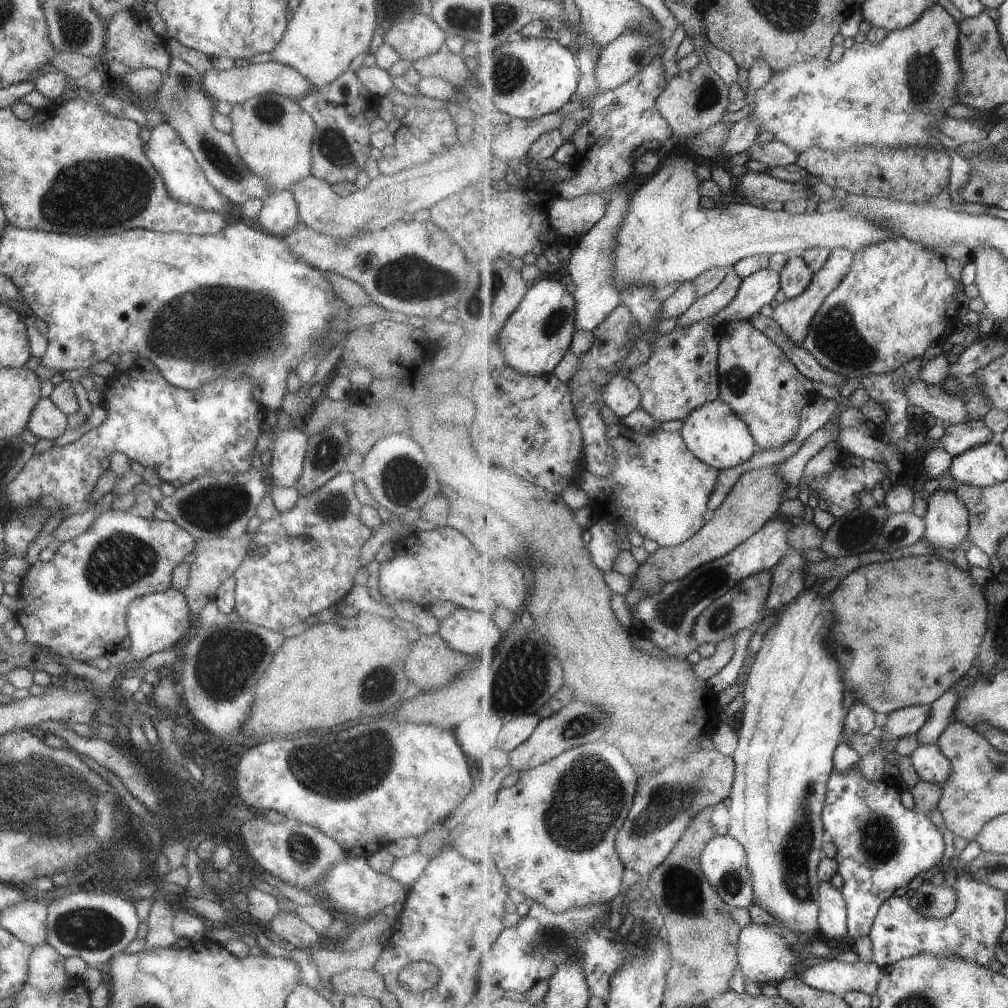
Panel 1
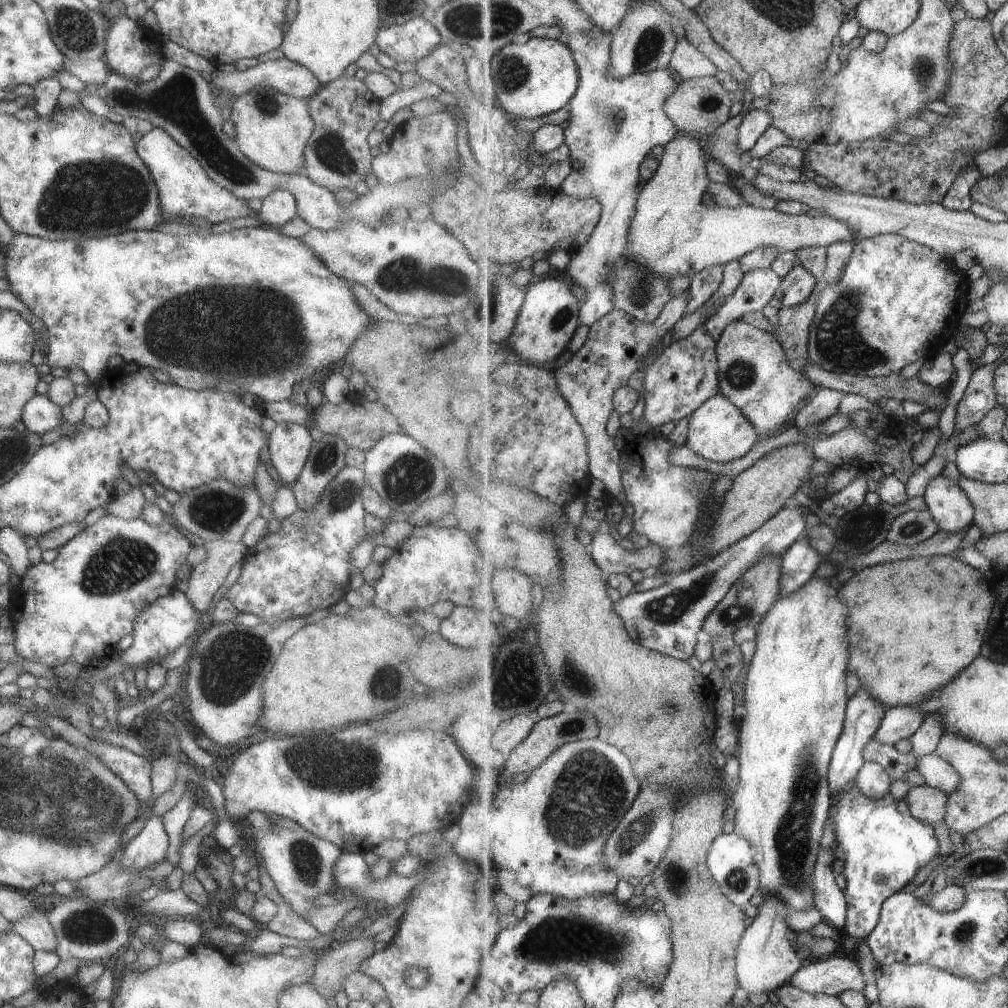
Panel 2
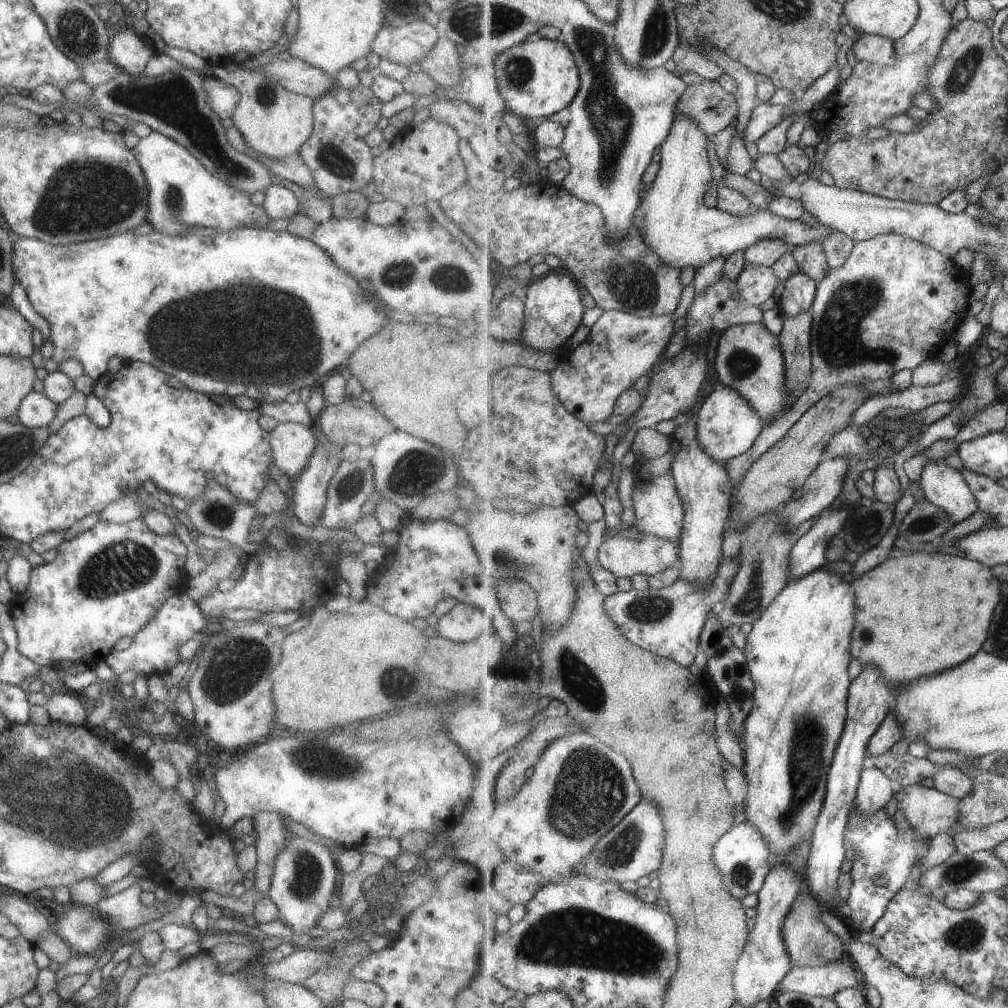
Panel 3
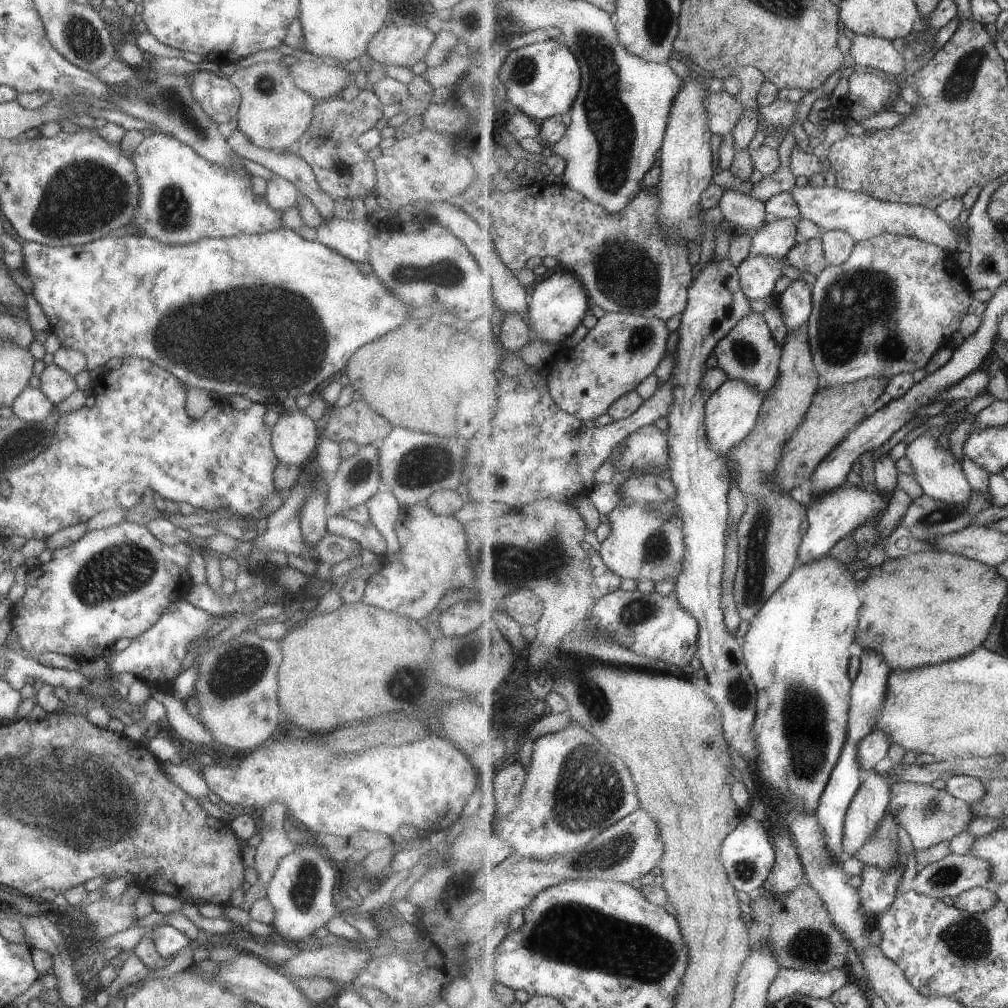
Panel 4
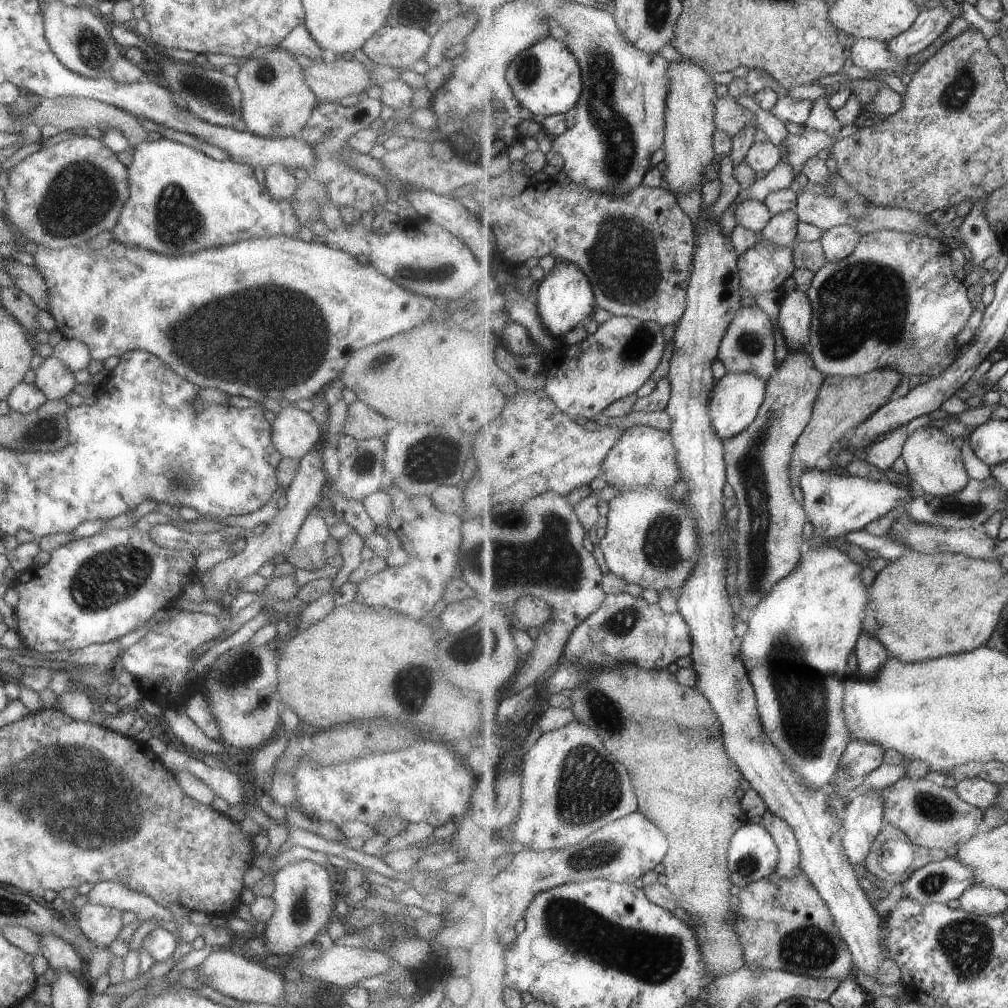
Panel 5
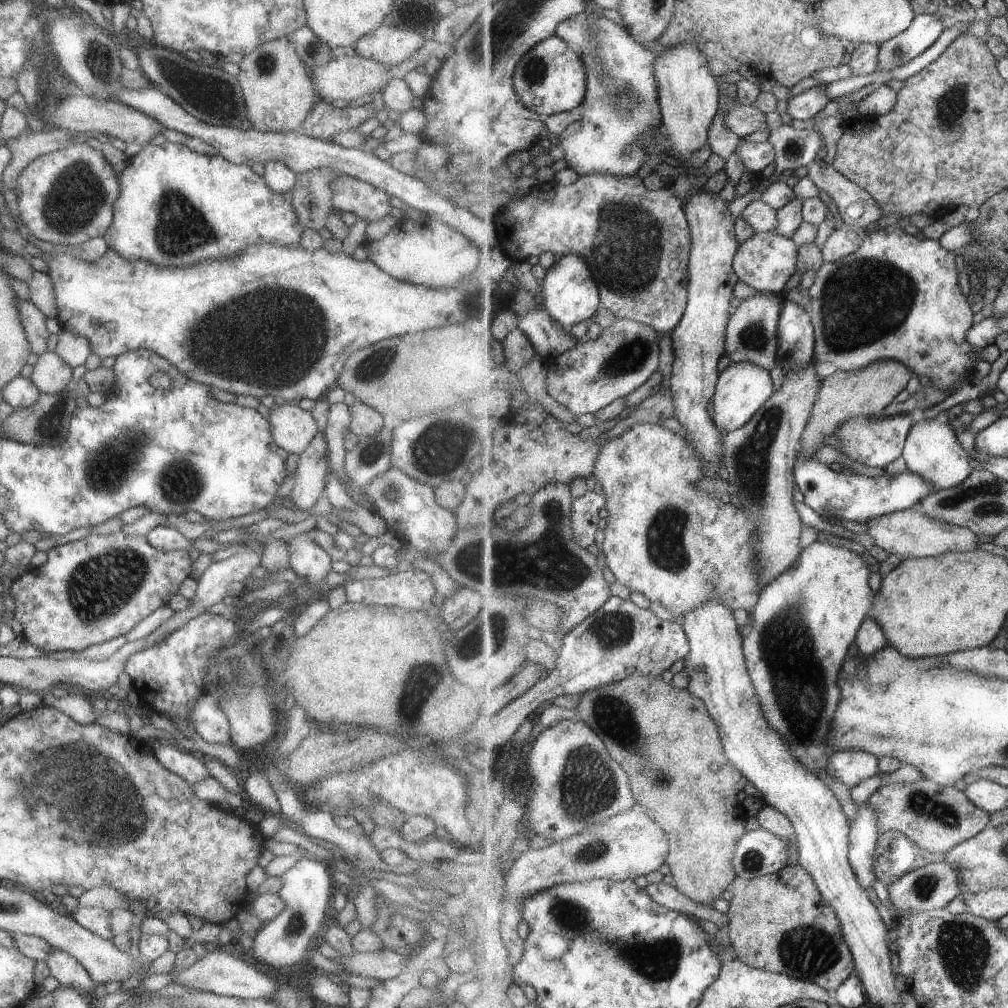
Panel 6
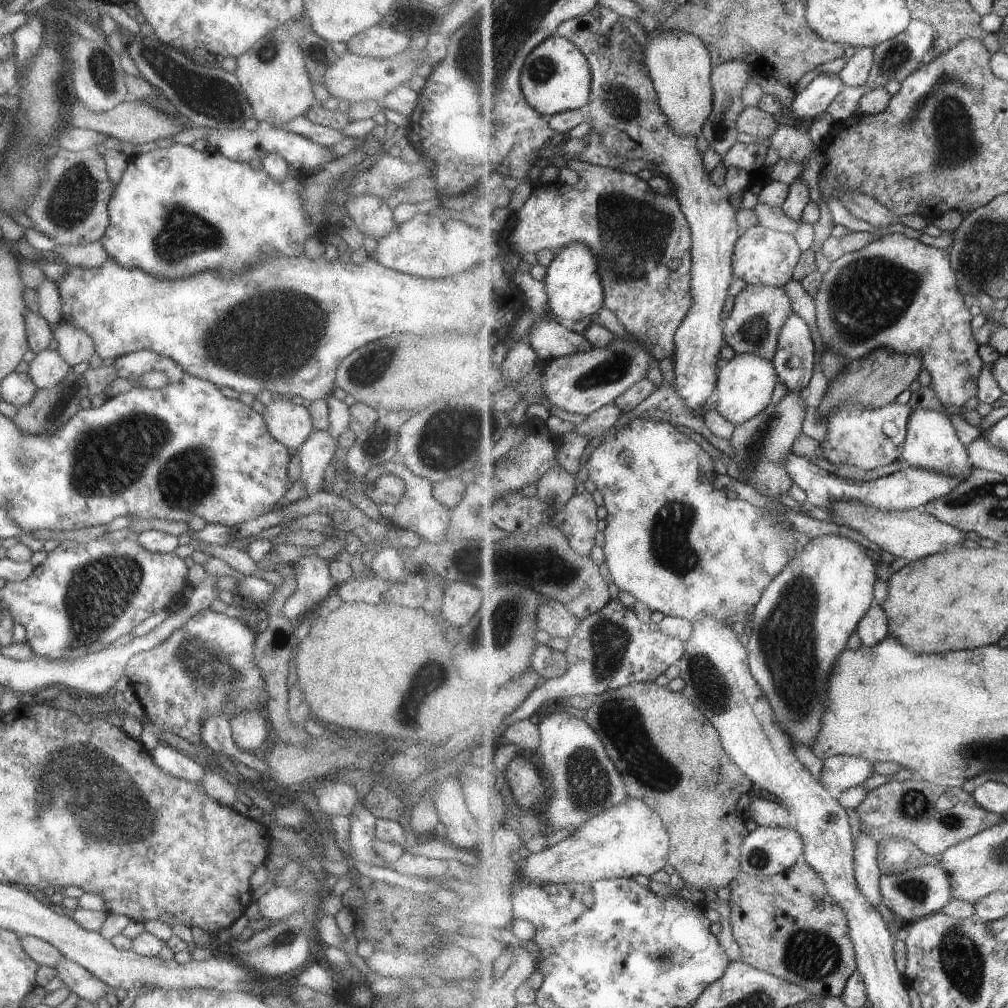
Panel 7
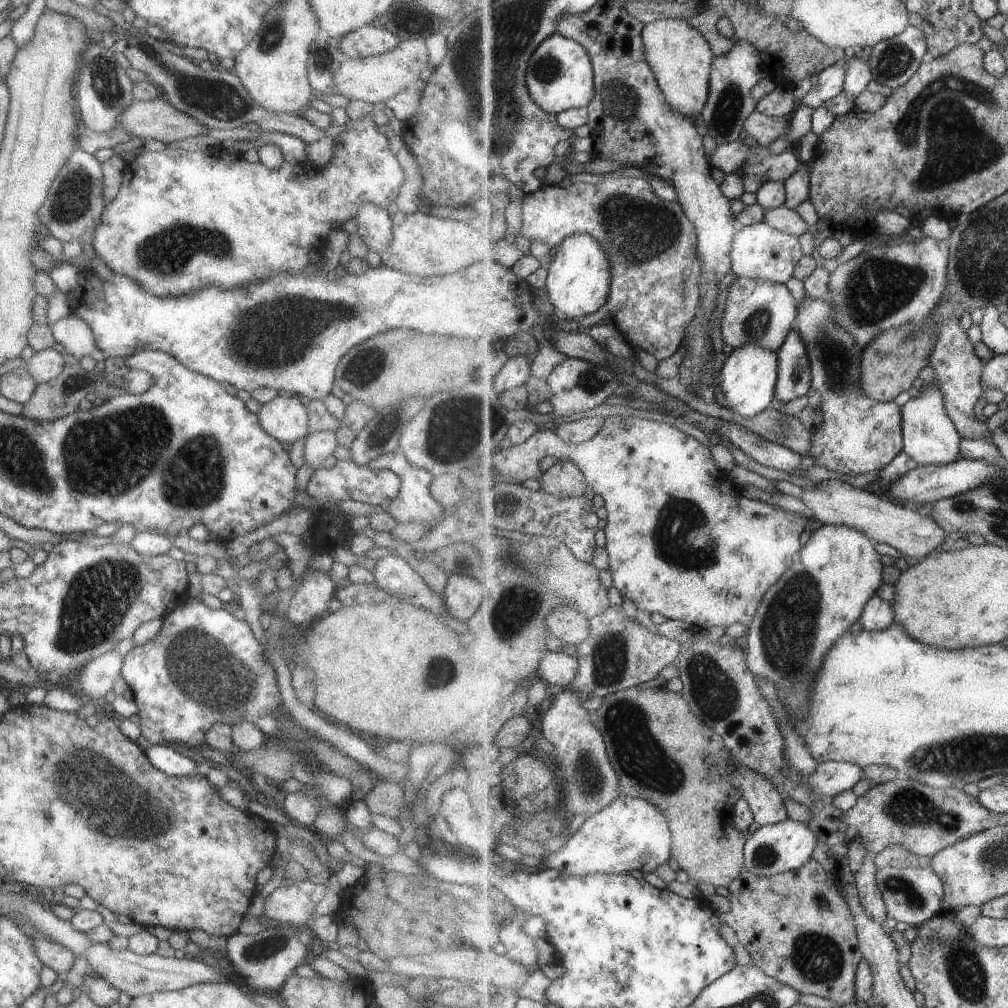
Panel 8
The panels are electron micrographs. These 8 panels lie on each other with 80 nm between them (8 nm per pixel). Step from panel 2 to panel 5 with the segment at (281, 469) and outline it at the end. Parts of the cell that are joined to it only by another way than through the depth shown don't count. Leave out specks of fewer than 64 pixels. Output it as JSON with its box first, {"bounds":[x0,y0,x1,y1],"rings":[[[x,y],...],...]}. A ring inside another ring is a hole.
{"bounds":[270,404,323,460],"rings":[[[294,404],[282,408],[270,420],[270,441],[283,457],[299,460],[311,447],[319,444],[323,433],[319,425]]]}

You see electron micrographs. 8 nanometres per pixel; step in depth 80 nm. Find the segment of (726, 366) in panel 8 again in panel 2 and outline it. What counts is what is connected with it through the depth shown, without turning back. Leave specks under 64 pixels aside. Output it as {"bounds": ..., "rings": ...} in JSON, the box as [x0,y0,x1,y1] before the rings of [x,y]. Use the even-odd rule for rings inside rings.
{"bounds":[686,394,761,462],"rings":[[[726,394],[711,397],[691,416],[688,424],[686,445],[697,455],[711,462],[731,462],[751,452],[761,438],[755,423]]]}

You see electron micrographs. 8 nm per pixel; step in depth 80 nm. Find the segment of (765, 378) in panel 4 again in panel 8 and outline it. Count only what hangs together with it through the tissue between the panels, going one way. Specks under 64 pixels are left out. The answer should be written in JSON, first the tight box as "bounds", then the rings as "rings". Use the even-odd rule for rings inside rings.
{"bounds":[719,277,800,352],"rings":[[[738,277],[730,286],[720,320],[719,341],[733,349],[753,343],[777,352],[787,340],[798,315],[800,302],[785,283]]]}

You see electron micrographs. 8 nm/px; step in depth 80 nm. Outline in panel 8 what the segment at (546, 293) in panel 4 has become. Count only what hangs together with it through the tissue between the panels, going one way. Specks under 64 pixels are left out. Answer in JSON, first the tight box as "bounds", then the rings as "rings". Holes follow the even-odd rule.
{"bounds":[545,233,612,319],"rings":[[[577,233],[568,236],[553,251],[547,271],[545,289],[562,319],[586,317],[605,307],[611,290],[612,266],[607,251],[593,235]]]}

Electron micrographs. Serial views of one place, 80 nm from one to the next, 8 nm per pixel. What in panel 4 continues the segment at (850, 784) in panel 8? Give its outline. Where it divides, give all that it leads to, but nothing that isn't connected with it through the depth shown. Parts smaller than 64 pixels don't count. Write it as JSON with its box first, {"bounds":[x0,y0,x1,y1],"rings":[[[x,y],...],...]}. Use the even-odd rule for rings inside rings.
{"bounds":[856,729,892,772],"rings":[[[875,729],[856,746],[860,767],[869,772],[886,763],[892,744],[890,735]]]}

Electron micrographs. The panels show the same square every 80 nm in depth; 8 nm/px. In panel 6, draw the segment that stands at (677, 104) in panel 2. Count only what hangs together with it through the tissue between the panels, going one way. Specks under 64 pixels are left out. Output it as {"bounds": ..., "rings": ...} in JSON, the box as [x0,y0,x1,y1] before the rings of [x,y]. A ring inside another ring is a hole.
{"bounds":[726,102,769,139],"rings":[[[739,102],[734,107],[730,107],[730,110],[726,111],[726,121],[730,129],[736,132],[742,139],[747,138],[749,134],[753,134],[757,130],[764,130],[769,134],[769,131],[766,130],[767,122],[765,122],[765,113],[754,105]]]}

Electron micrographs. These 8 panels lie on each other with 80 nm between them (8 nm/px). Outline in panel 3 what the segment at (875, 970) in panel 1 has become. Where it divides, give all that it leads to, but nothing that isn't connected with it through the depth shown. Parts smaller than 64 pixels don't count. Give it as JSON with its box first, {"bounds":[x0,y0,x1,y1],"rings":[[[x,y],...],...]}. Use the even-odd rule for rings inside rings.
{"bounds":[777,957,863,999],"rings":[[[849,957],[824,967],[795,967],[777,985],[777,993],[796,992],[833,999],[846,988],[863,985],[863,976]]]}

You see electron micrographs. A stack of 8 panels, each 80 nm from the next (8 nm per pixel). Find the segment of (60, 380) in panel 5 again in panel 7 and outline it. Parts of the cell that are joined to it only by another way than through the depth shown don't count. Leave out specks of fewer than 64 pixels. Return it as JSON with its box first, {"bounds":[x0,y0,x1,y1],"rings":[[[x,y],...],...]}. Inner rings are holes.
{"bounds":[25,349,69,389],"rings":[[[43,349],[27,363],[25,371],[37,389],[46,389],[57,384],[69,369],[56,350]]]}

